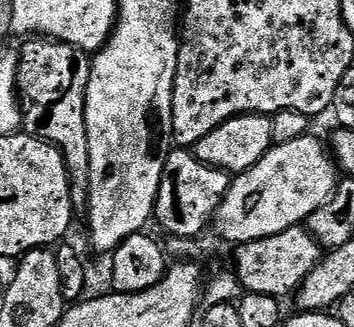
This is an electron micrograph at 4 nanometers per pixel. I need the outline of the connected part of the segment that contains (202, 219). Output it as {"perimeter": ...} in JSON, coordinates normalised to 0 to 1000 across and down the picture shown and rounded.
{"perimeter":[[[500,446],[480,462],[460,508],[460,544],[449,557],[449,593],[432,633],[432,673],[480,725],[556,728],[579,694],[605,682],[619,630],[641,593],[653,538],[619,514],[599,514],[562,495],[542,462]]]}

